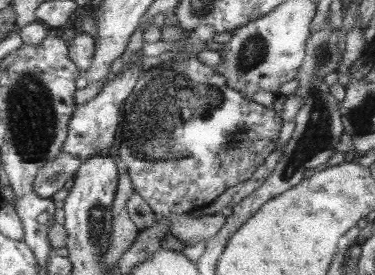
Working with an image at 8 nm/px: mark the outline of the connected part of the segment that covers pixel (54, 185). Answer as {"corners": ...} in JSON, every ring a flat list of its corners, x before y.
{"corners":[[60,153,47,165,44,165,35,179,35,192,40,197,52,199,63,188,68,179,72,179,81,161,72,153]]}

